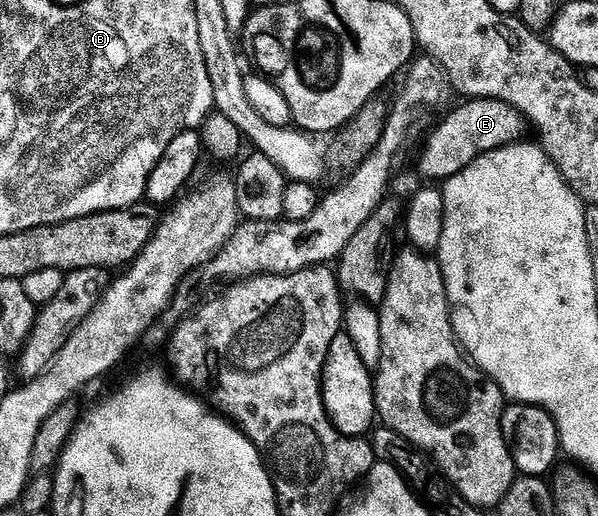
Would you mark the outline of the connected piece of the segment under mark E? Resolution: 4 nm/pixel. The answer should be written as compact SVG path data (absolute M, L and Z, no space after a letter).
M472 98L464 103L468 104L454 109L423 141L419 149L421 152L418 172L425 181L443 182L466 170L466 166L473 164L480 156L490 154L508 144L521 143L523 136L520 135L523 134L524 128L526 129L526 121L518 110L497 100Z

